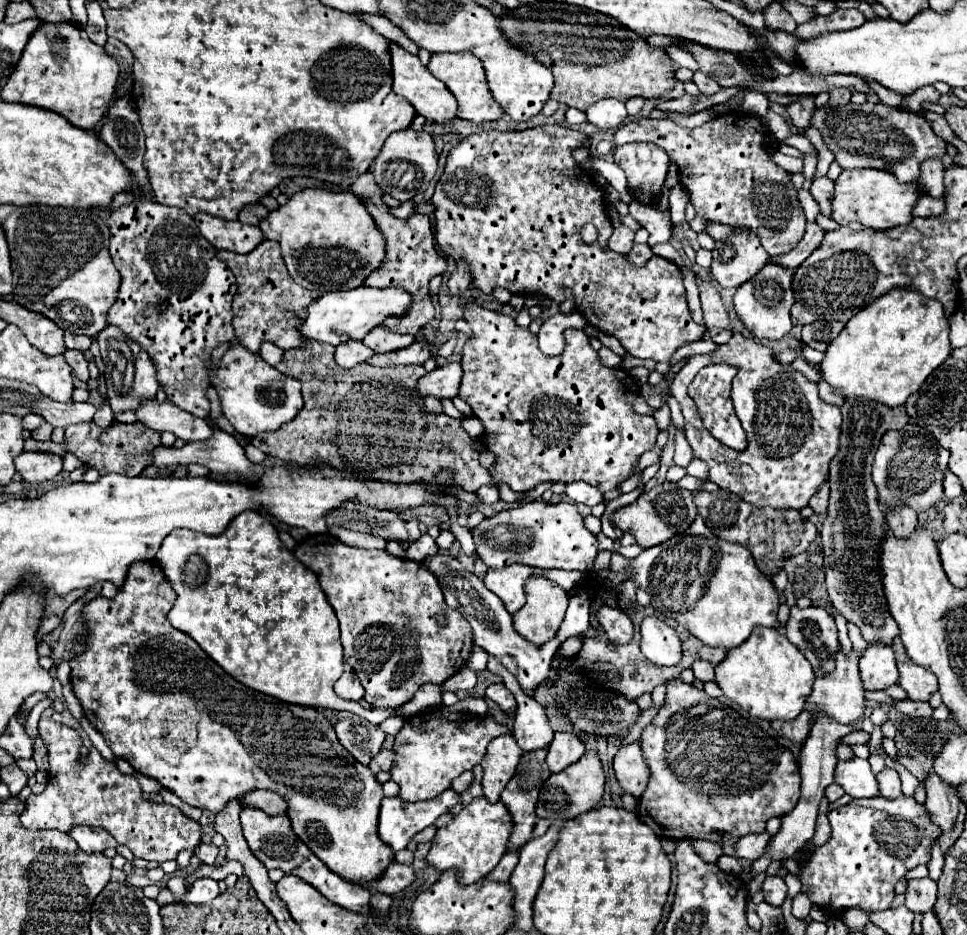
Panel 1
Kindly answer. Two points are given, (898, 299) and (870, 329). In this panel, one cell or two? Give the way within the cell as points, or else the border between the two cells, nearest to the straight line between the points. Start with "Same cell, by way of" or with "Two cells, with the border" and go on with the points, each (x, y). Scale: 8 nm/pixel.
Same cell, by way of (872, 313), (868, 327)

